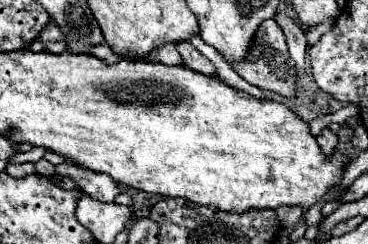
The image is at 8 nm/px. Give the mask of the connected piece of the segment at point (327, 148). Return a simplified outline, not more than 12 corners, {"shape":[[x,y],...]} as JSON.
{"shape":[[329,128],[317,136],[325,158],[335,154],[337,136]]}

